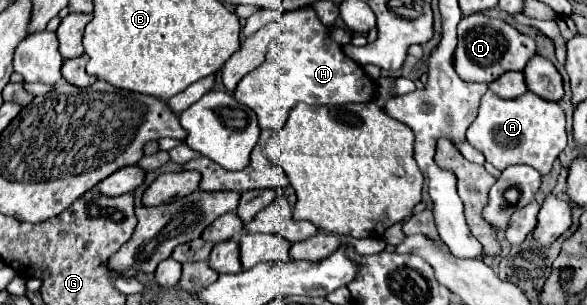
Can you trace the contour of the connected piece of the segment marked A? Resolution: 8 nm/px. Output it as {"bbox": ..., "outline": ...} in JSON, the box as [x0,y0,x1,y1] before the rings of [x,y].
{"bbox":[466,90,566,176],"outline":[[[488,90],[480,100],[478,116],[470,124],[466,140],[484,154],[486,162],[498,170],[504,170],[512,164],[528,164],[544,176],[552,170],[554,160],[566,148],[564,112],[556,102],[548,102],[532,92],[526,92],[514,100],[504,100]]]}

